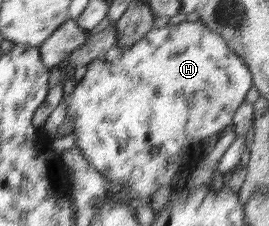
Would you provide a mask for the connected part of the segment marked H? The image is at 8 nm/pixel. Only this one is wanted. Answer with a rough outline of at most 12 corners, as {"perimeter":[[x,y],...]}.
{"perimeter":[[203,21],[87,64],[76,148],[148,198],[231,125],[246,62]]}

